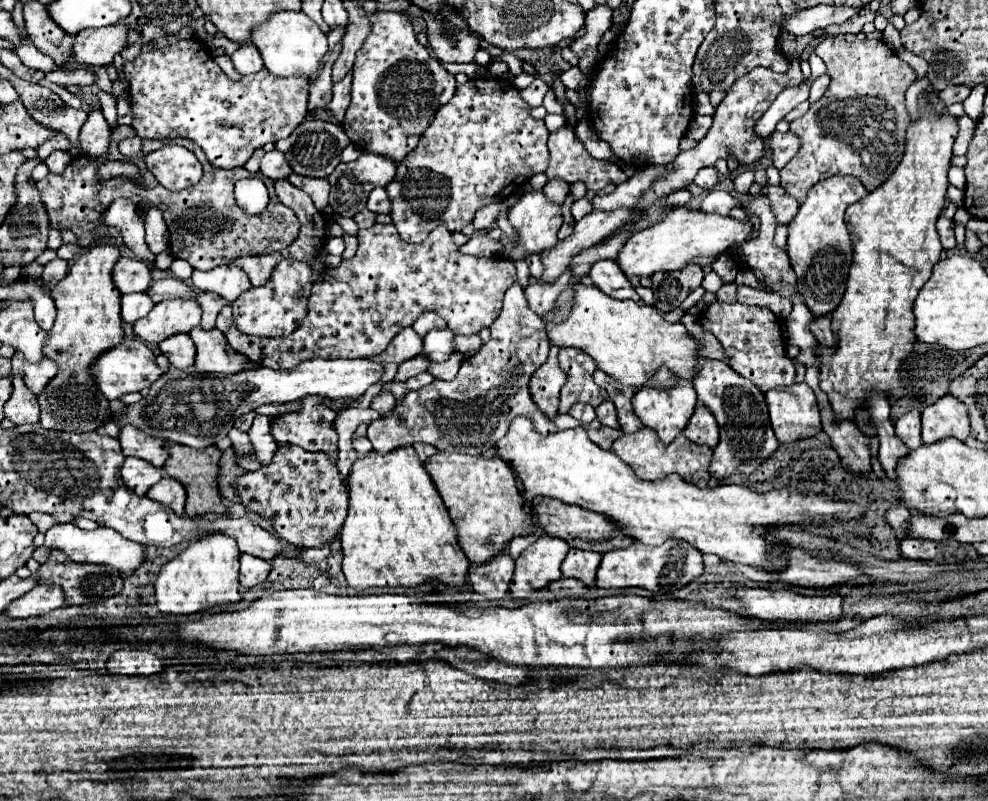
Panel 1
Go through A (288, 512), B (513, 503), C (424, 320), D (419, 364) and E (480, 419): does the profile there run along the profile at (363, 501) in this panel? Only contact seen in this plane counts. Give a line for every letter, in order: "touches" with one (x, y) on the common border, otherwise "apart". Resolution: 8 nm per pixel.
A: touches (347, 507)
B: touches (447, 512)
C: apart
D: apart
E: touches (392, 448)

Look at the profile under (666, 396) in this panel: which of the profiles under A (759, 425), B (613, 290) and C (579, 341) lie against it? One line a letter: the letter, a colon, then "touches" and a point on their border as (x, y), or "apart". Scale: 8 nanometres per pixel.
A: touches (695, 392)
B: apart
C: touches (669, 370)

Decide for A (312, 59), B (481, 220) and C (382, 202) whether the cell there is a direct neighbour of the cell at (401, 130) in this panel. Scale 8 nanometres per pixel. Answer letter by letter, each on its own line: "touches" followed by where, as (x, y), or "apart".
A: apart
B: apart
C: apart

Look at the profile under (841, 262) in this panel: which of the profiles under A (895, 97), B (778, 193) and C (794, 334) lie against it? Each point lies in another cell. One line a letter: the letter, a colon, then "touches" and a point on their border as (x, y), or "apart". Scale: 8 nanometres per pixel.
A: touches (835, 175)
B: touches (795, 215)
C: touches (806, 304)

